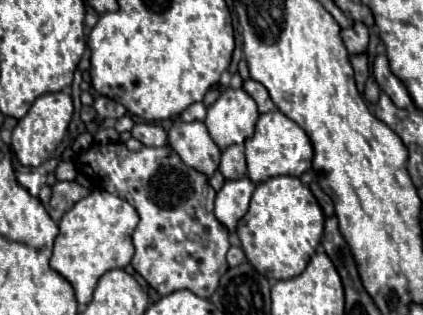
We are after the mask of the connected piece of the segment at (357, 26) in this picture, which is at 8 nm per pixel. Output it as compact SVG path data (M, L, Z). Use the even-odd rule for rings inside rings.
M354 21L352 27L342 29L342 41L348 53L362 53L368 47L368 27L362 21Z

